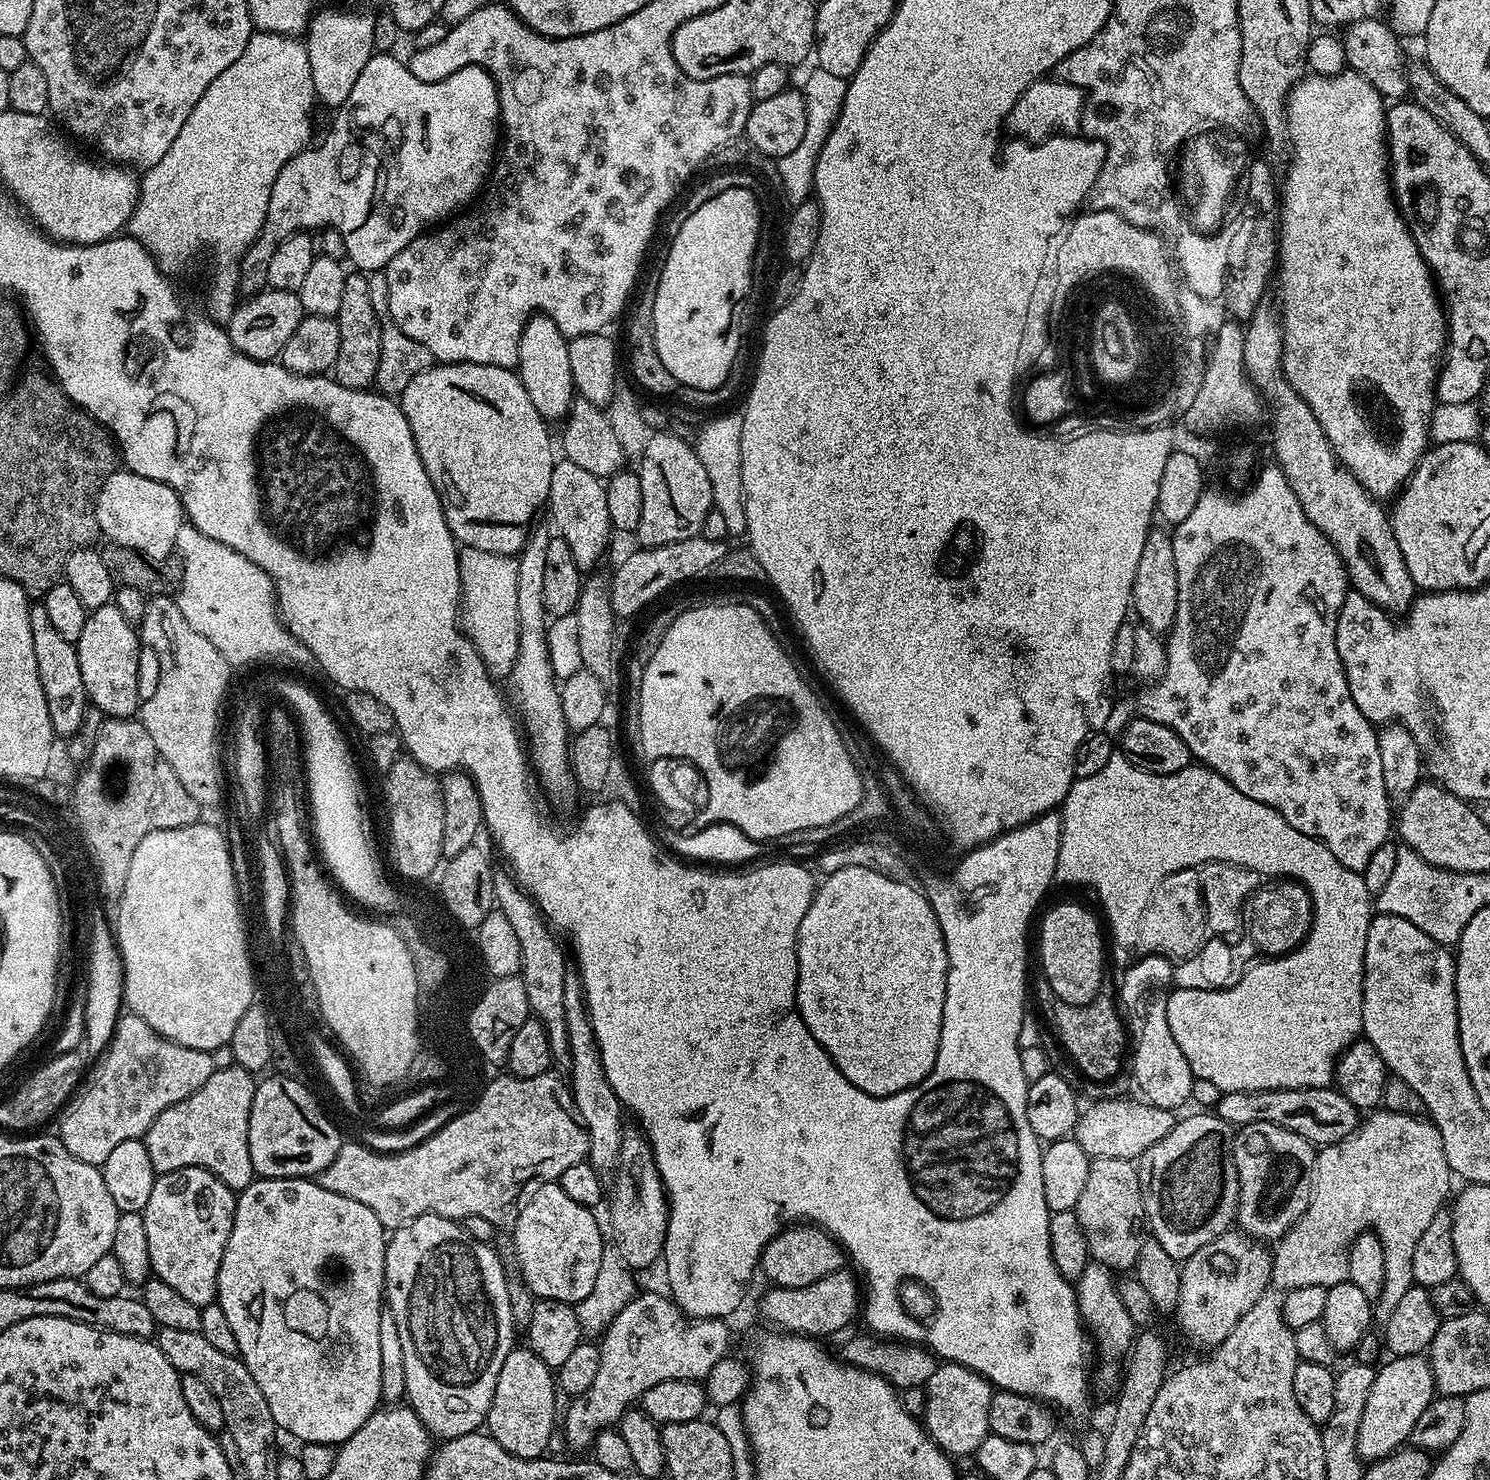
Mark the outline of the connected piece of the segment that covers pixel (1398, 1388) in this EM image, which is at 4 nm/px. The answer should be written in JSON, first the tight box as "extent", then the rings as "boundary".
{"extent":[1356,1355,1436,1461],"boundary":[[[1423,1355],[1392,1356],[1385,1359],[1376,1368],[1374,1386],[1370,1386],[1370,1395],[1367,1396],[1366,1407],[1362,1410],[1362,1422],[1358,1422],[1356,1453],[1361,1461],[1381,1460],[1397,1451],[1411,1437],[1414,1422],[1418,1422],[1422,1410],[1430,1406],[1435,1392],[1436,1383]]]}

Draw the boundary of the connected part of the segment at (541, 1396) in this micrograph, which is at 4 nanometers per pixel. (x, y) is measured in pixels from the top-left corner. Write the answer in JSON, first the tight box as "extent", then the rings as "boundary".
{"extent":[486,1346,558,1460],"boundary":[[[527,1346],[513,1347],[502,1362],[498,1382],[494,1386],[494,1398],[488,1411],[486,1431],[494,1437],[498,1446],[523,1460],[538,1460],[545,1455],[552,1431],[558,1428],[558,1413],[554,1406],[554,1394],[558,1385],[553,1369],[538,1358]]]}

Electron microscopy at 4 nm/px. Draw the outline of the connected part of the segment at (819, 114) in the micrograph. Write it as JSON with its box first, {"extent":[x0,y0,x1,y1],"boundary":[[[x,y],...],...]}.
{"extent":[777,66,848,205],"boundary":[[[819,66],[813,67],[813,71],[807,76],[800,91],[805,101],[806,129],[798,147],[777,159],[777,179],[780,180],[782,188],[791,201],[791,205],[804,203],[813,193],[814,166],[817,165],[818,154],[841,113],[842,102],[845,101],[846,90],[848,89],[847,79],[843,76],[822,70]]]}

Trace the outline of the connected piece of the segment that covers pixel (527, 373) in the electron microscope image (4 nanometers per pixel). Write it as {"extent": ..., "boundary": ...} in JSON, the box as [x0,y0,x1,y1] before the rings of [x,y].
{"extent":[516,314,574,422],"boundary":[[[543,314],[534,315],[524,323],[522,338],[518,342],[516,368],[520,381],[522,386],[526,386],[526,394],[530,394],[530,402],[534,402],[534,410],[538,410],[546,422],[563,421],[574,399],[568,342],[569,337],[564,336],[554,321]]]}

